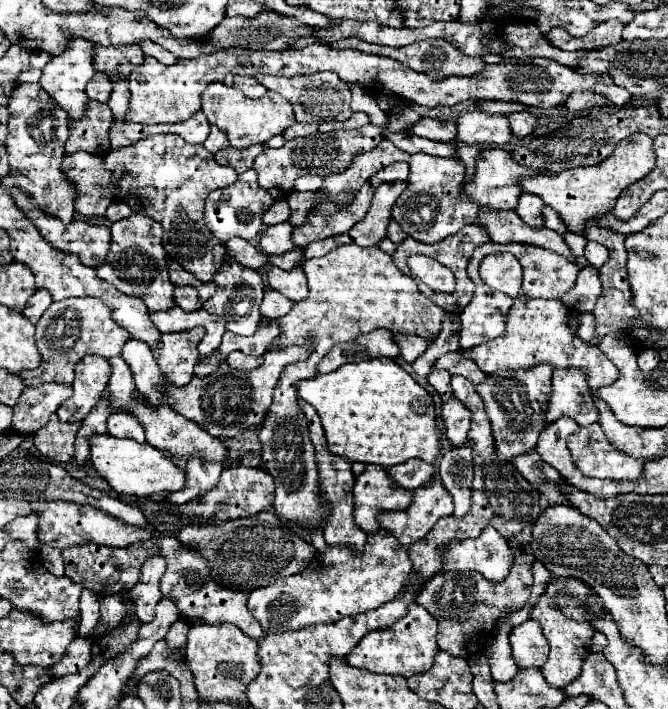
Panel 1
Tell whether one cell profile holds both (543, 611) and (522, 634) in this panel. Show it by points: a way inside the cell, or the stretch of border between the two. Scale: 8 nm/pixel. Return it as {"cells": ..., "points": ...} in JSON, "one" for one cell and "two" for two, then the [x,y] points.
{"cells":"two","points":[[529,619],[538,622],[549,644],[549,656],[546,664],[541,669]]}

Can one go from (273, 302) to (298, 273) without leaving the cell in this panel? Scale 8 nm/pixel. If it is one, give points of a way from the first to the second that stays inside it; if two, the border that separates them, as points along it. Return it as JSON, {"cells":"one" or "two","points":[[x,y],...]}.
{"cells":"two","points":[[266,288],[277,290],[280,294],[286,296],[286,298],[293,300],[293,302]]}

